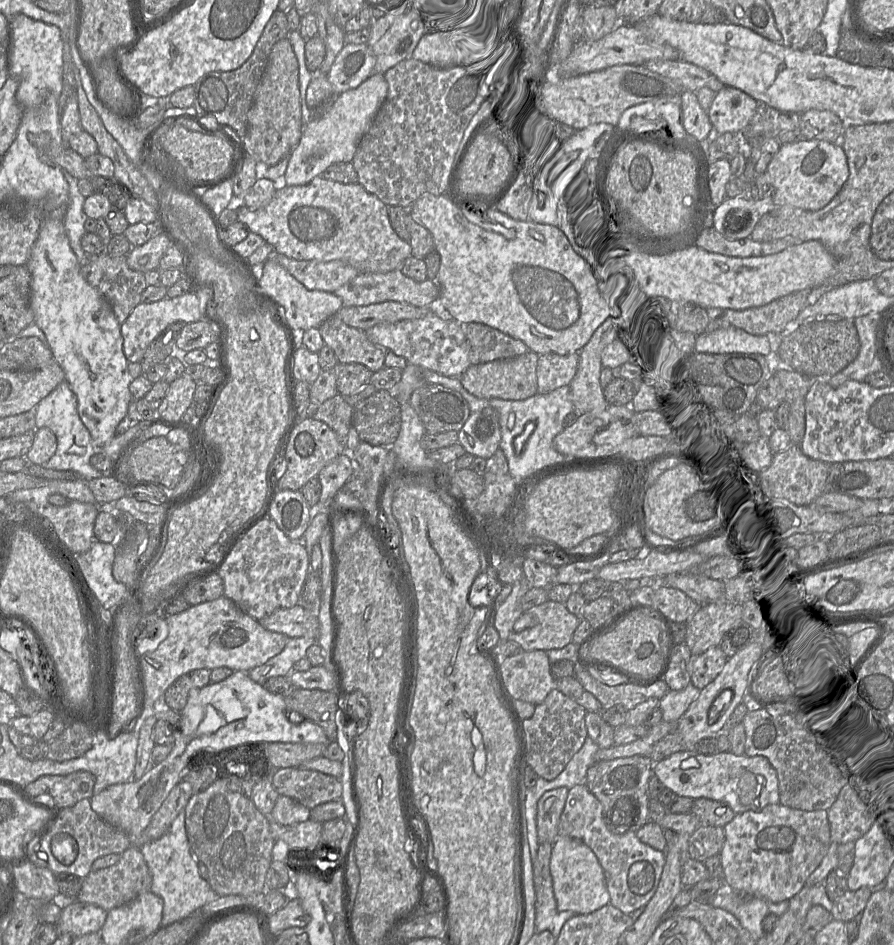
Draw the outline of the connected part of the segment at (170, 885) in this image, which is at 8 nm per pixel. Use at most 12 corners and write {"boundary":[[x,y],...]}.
{"boundary":[[179,813],[140,846],[163,900],[161,927],[218,896],[192,855]]}

